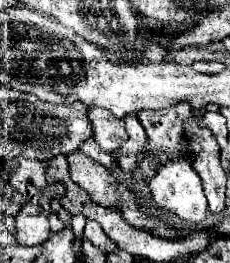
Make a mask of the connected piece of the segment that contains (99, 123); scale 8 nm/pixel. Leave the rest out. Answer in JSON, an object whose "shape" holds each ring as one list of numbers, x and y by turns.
{"shape":[[102,108,88,110,88,118,94,126,94,140,102,150,118,150,124,140,124,118,116,118]]}

